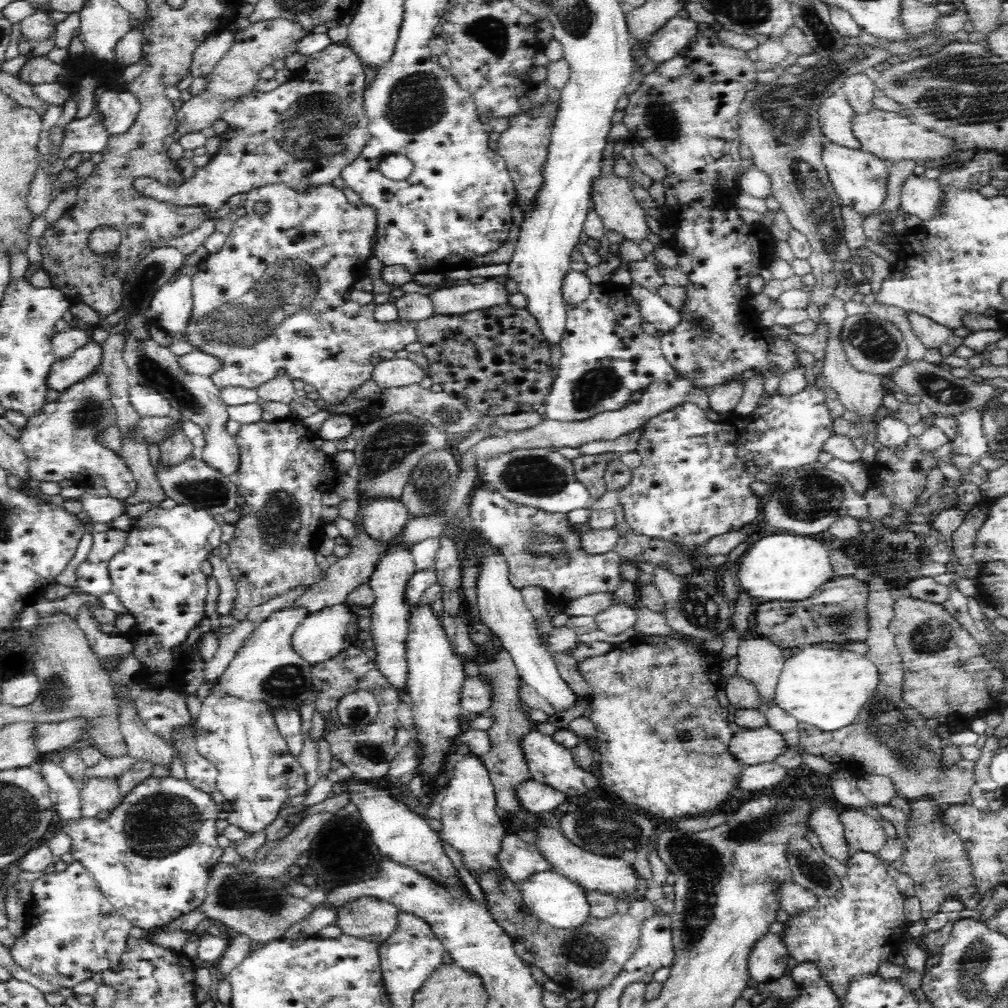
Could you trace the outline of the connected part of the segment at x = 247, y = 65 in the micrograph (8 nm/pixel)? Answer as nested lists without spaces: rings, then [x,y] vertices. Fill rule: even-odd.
[[[284,18],[258,21],[256,25],[251,24],[244,30],[235,31],[234,42],[230,50],[221,56],[217,66],[214,66],[214,72],[206,84],[206,90],[199,95],[192,95],[177,110],[177,132],[181,135],[201,132],[203,128],[210,125],[210,122],[220,120],[226,108],[226,102],[232,102],[256,90],[261,80],[260,71],[266,67],[272,67],[273,62],[279,58],[283,59],[290,54],[298,53],[297,45],[306,36],[307,33],[299,22],[292,22]]]

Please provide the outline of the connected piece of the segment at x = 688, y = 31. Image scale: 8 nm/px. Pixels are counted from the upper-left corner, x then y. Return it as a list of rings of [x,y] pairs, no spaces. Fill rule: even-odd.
[[[672,18],[667,24],[658,30],[649,40],[648,48],[646,48],[646,58],[649,58],[656,65],[661,66],[666,60],[672,58],[683,50],[684,46],[688,44],[688,40],[692,39],[699,32],[699,22],[692,20],[692,18]]]

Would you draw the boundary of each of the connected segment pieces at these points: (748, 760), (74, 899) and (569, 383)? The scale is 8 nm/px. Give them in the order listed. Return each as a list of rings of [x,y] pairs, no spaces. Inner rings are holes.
[[[766,724],[754,730],[741,728],[734,733],[727,743],[727,752],[739,765],[748,767],[772,762],[788,747],[784,736]]]
[[[72,862],[65,871],[59,873],[51,870],[40,874],[31,883],[31,900],[26,904],[25,915],[29,925],[10,950],[14,963],[20,969],[36,974],[55,986],[69,989],[73,989],[79,982],[93,979],[99,971],[116,966],[133,927],[104,896],[92,873],[79,862]]]
[[[612,282],[593,284],[590,296],[578,306],[566,305],[566,326],[562,332],[559,371],[555,376],[552,390],[547,394],[545,418],[560,422],[585,421],[600,413],[615,411],[630,403],[634,392],[648,388],[656,380],[666,382],[677,379],[678,372],[667,364],[659,346],[660,335],[649,336],[642,329],[642,317],[636,301],[632,299],[628,288],[622,288]]]

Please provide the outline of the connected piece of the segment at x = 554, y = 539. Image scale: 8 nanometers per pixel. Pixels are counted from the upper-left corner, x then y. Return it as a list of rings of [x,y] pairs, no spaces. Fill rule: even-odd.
[[[483,483],[479,487],[474,490],[470,502],[470,520],[473,520],[471,530],[483,540],[490,540],[506,556],[512,586],[518,589],[539,586],[548,592],[549,601],[557,605],[586,594],[616,592],[623,580],[621,568],[627,564],[616,552],[591,556],[581,544],[580,533],[583,533],[584,528],[574,526],[566,515],[515,505],[515,502],[500,496],[492,487]]]

